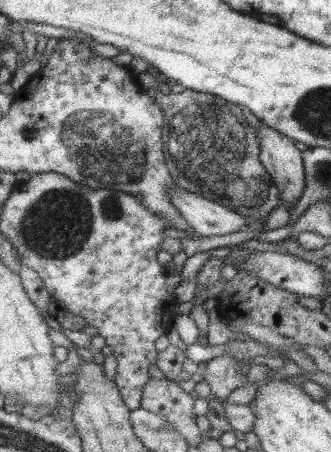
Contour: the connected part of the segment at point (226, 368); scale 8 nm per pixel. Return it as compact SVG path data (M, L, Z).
M225 355L207 361L202 372L202 381L210 387L211 395L216 395L218 401L226 399L234 389L245 386L247 375L240 375L239 370L245 366Z

